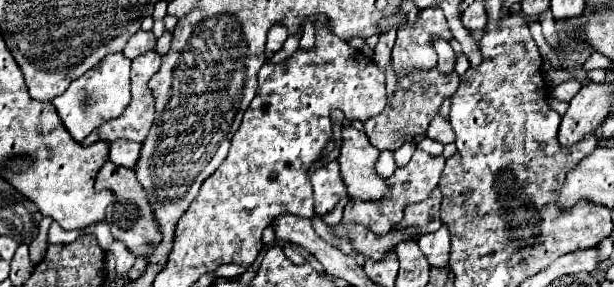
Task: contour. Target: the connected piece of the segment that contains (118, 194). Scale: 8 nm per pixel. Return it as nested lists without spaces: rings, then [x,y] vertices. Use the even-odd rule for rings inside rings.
[[[107,161],[95,179],[95,189],[97,191],[111,189],[115,193],[115,203],[109,207],[107,217],[105,217],[105,221],[111,227],[113,237],[117,241],[123,241],[133,255],[147,257],[149,251],[153,251],[153,247],[157,247],[157,243],[161,241],[161,229],[157,227],[157,219],[153,215],[153,209],[149,203],[149,195],[145,195],[145,189],[141,187],[141,183],[137,183],[135,171],[117,167],[115,163]]]

